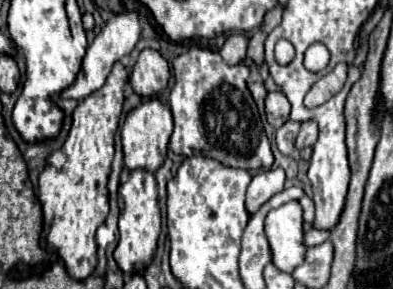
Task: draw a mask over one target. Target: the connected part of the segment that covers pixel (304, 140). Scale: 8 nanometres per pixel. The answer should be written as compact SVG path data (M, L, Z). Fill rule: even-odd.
M303 121L301 123L301 131L299 131L299 137L297 137L297 149L303 149L303 147L313 147L315 139L317 139L317 133L319 133L319 127L315 121Z

